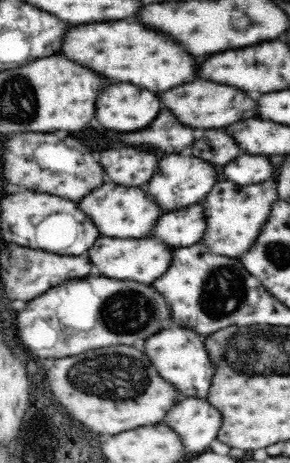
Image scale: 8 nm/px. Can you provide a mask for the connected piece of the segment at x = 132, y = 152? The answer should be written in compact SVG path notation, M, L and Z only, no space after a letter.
M138 148L104 150L100 164L106 170L110 182L125 187L145 186L159 166L159 154L152 154Z

